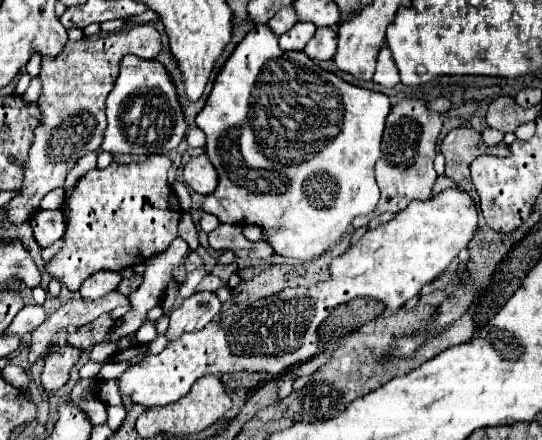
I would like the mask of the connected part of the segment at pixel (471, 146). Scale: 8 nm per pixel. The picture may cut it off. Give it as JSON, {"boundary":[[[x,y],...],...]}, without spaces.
{"boundary":[[[468,127],[452,129],[440,145],[440,151],[446,157],[446,175],[456,181],[458,189],[466,191],[474,199],[476,193],[468,173],[468,155],[500,155],[500,149],[508,149],[508,147],[504,143],[488,147],[482,143],[480,133]]]}

